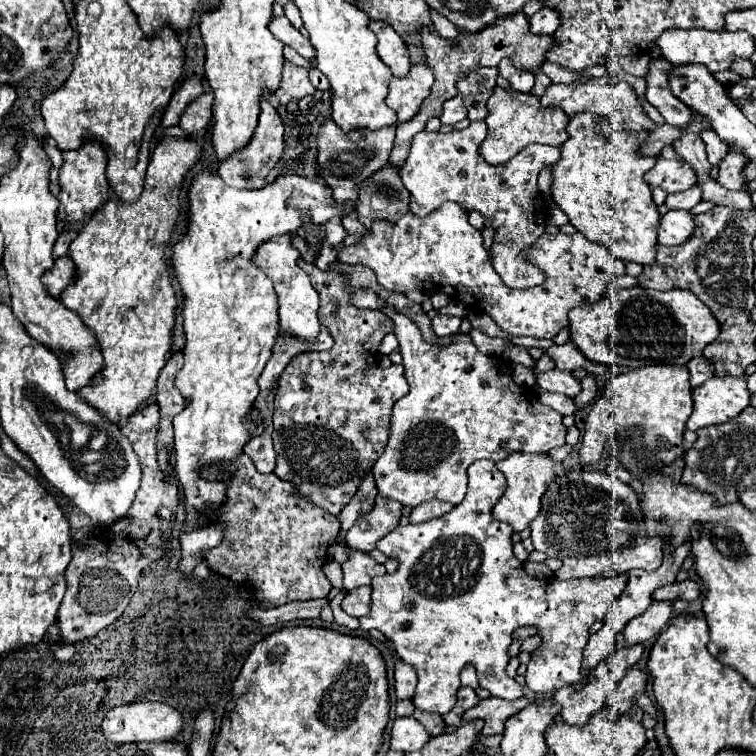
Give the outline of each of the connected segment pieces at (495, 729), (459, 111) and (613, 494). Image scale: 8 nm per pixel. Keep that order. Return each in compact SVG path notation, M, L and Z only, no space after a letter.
M489 696L485 700L479 700L479 704L475 708L469 708L465 714L463 714L463 720L465 722L471 722L471 720L477 720L481 718L485 722L481 734L483 736L493 736L493 734L501 734L505 730L505 720L513 714L517 714L521 708L529 706L531 700L527 700L525 696L519 698L519 700L503 700L503 698L497 698L497 696Z
M455 96L443 104L443 110L439 116L441 124L457 124L463 118L467 118L467 108L465 108L461 96Z
M571 470L567 472L565 476L555 476L555 480L549 484L549 488L545 490L543 498L541 498L541 512L537 516L537 520L531 522L531 540L533 540L533 546L535 550L539 552L545 552L547 556L553 556L553 558L559 558L563 560L563 566L565 566L565 578L593 578L597 574L603 574L603 572L629 572L633 568L639 568L639 570L647 570L647 572L653 572L661 566L663 562L663 540L653 536L649 538L647 532L645 532L645 524L643 524L643 516L641 516L641 508L637 504L637 494L633 492L631 486L623 484L619 478L607 474L607 472L599 472L599 470Z

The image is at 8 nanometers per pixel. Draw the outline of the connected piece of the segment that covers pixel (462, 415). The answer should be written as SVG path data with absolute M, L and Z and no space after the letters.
M355 290L351 292L355 308L377 308L393 322L393 334L399 340L403 356L405 378L409 382L409 394L399 398L393 408L393 424L389 444L373 466L377 492L385 498L399 500L403 506L417 506L425 500L439 498L443 502L459 504L467 492L467 468L481 458L499 462L513 452L545 454L551 448L565 444L565 426L561 414L549 406L543 406L533 388L517 386L511 378L511 366L501 356L487 356L477 350L469 334L459 334L451 344L441 346L437 342L425 342L419 326L401 314L397 308L385 304L375 292Z

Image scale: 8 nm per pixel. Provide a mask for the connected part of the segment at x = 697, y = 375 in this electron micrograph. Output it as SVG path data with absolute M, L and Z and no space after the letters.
M695 356L695 358L687 364L687 368L689 368L689 372L691 372L691 388L701 386L705 380L709 380L709 378L715 376L713 364L711 364L707 358L703 358L703 356Z

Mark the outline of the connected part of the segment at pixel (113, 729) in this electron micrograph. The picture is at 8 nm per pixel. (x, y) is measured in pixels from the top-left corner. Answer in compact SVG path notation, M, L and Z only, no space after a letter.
M133 702L123 704L113 710L109 710L101 722L101 730L107 740L115 744L127 744L127 742L165 742L175 740L179 730L183 726L183 716L161 702Z

